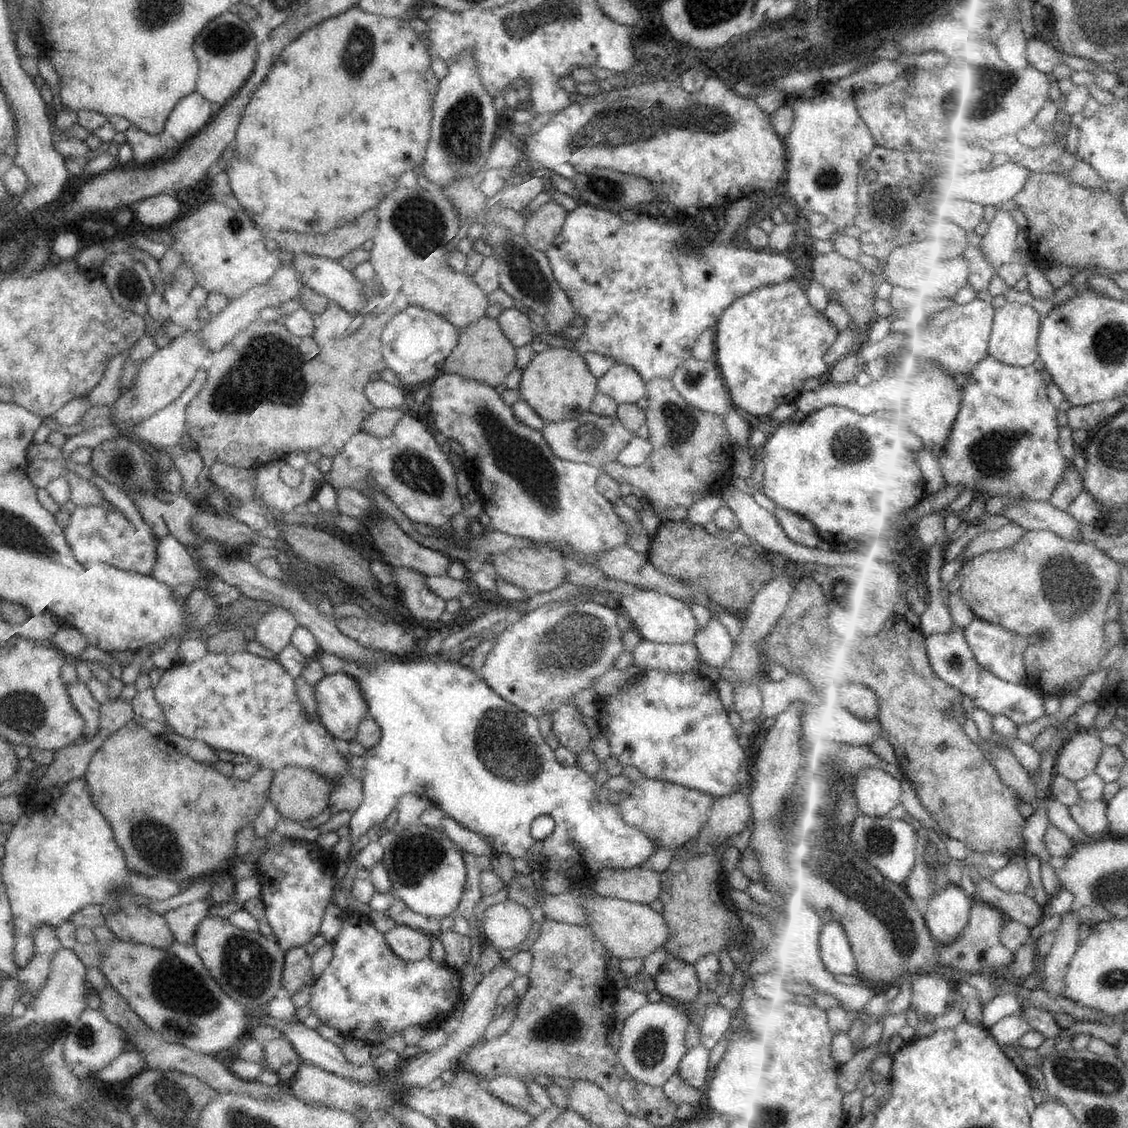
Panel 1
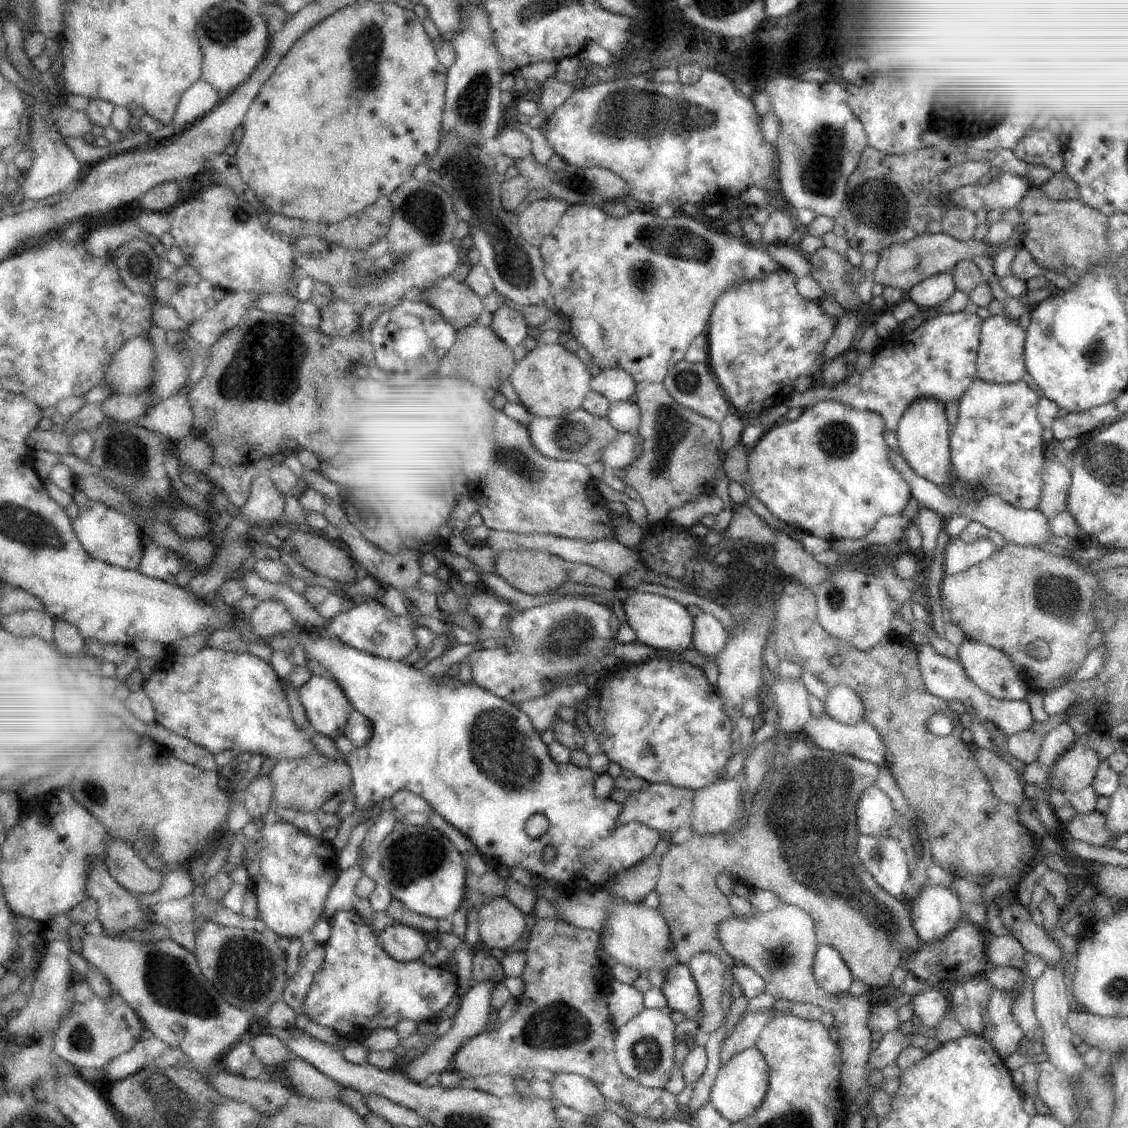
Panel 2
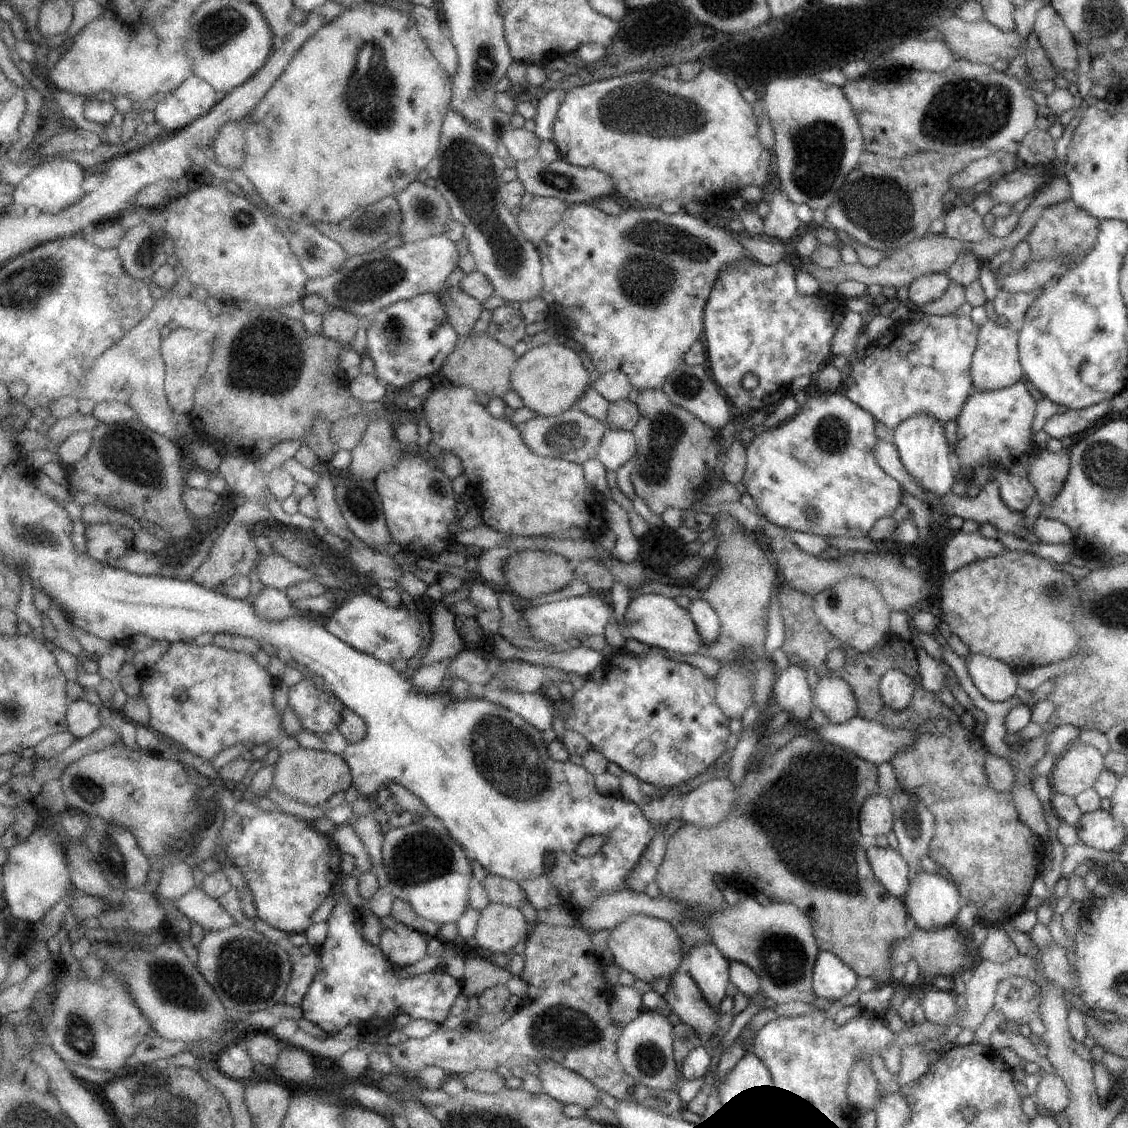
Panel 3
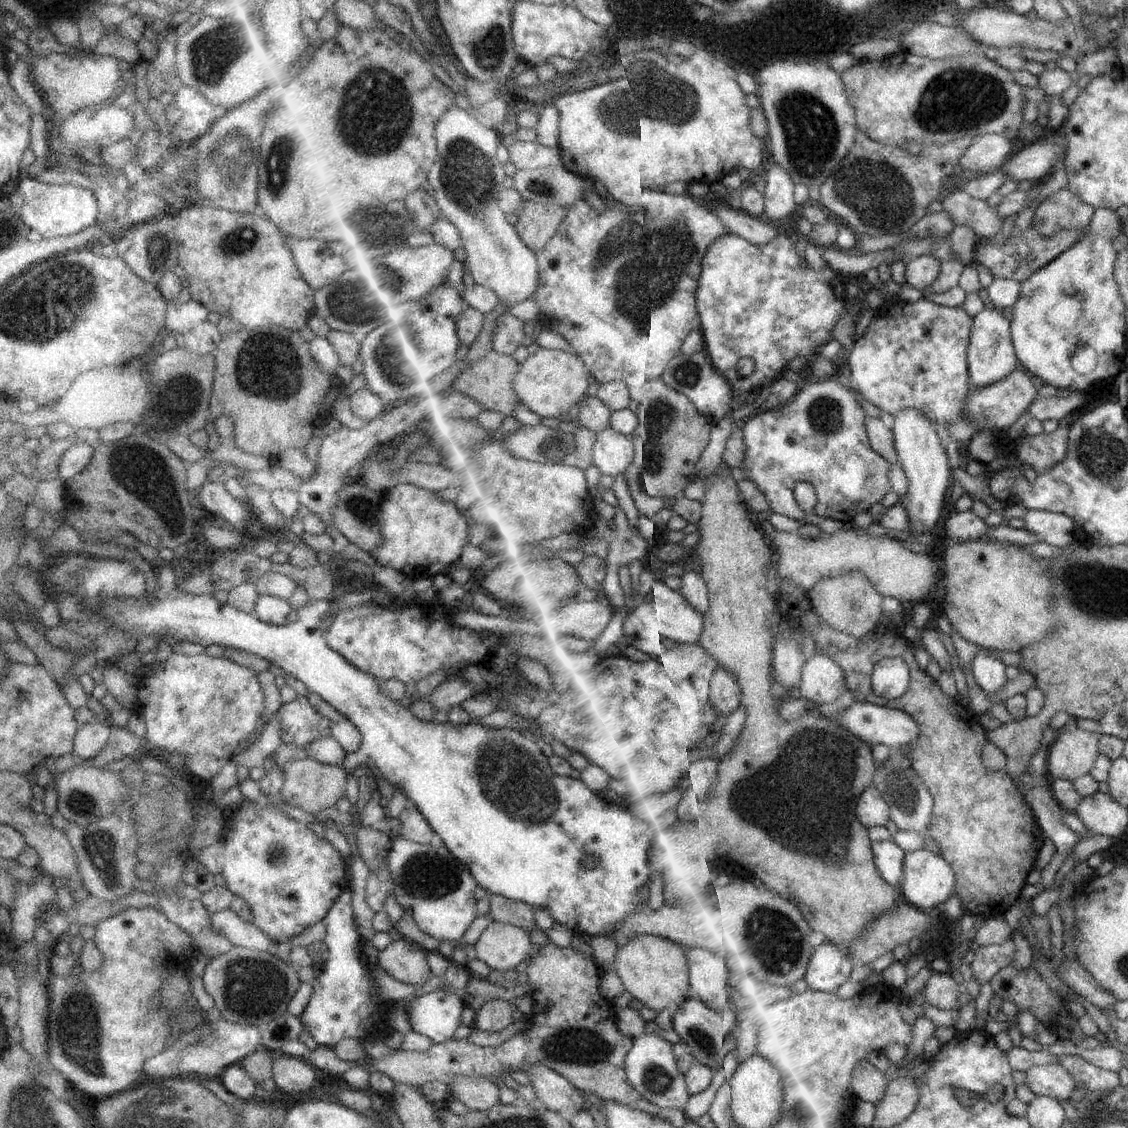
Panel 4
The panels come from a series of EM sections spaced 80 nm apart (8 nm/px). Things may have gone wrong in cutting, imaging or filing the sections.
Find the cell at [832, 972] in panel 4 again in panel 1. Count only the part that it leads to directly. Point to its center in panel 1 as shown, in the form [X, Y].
[835, 955]

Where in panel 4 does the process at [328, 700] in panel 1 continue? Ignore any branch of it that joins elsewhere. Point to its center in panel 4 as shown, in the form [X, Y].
[299, 724]

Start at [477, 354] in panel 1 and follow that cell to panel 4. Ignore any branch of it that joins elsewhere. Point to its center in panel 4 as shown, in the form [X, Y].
[491, 381]

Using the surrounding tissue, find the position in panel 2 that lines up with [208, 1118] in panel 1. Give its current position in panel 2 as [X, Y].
[203, 1116]

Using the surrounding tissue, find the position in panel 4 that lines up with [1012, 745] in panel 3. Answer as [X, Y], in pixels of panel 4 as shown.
[1009, 730]

